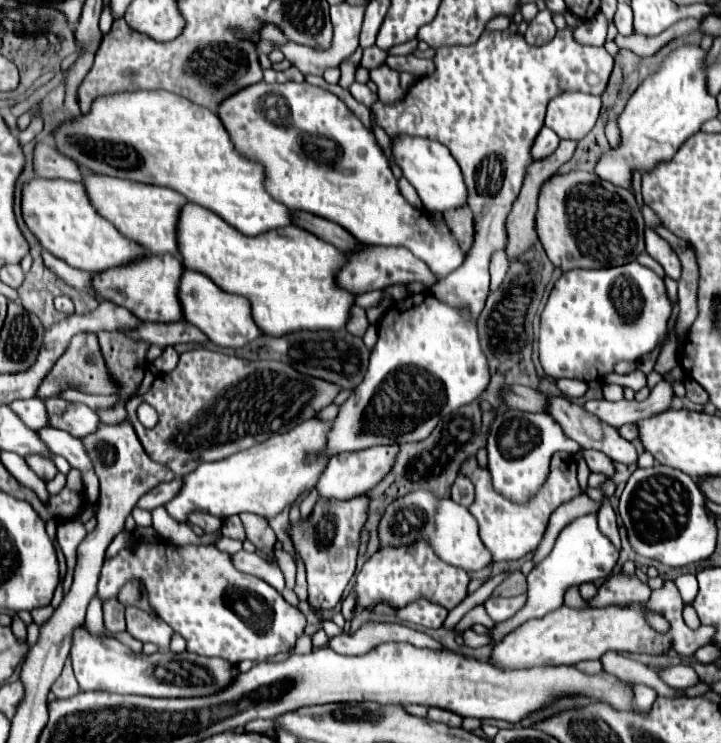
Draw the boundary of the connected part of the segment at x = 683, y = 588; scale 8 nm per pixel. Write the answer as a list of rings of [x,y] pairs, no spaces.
[[[680,575],[680,577],[678,577],[678,579],[674,581],[674,583],[676,583],[676,587],[678,587],[678,591],[680,591],[682,599],[684,599],[684,603],[690,604],[695,599],[698,593],[698,582],[696,579],[696,575]]]

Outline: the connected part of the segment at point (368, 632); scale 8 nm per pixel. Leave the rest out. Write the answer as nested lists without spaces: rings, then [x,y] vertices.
[[[366,623],[356,633],[340,633],[328,639],[328,647],[340,655],[364,655],[382,643],[410,643],[414,647],[426,647],[440,651],[444,649],[436,639],[416,629],[398,623]]]

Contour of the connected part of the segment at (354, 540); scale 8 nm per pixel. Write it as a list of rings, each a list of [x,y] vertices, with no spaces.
[[[358,495],[348,501],[318,501],[306,521],[290,527],[292,543],[304,559],[308,585],[308,602],[314,609],[334,608],[343,596],[356,569],[360,529],[368,511],[368,501]]]

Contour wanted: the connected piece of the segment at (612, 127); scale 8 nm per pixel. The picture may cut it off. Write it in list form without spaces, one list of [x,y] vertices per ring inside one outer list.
[[[609,120],[605,125],[605,134],[612,147],[616,147],[620,143],[620,131],[616,124],[616,121]]]

